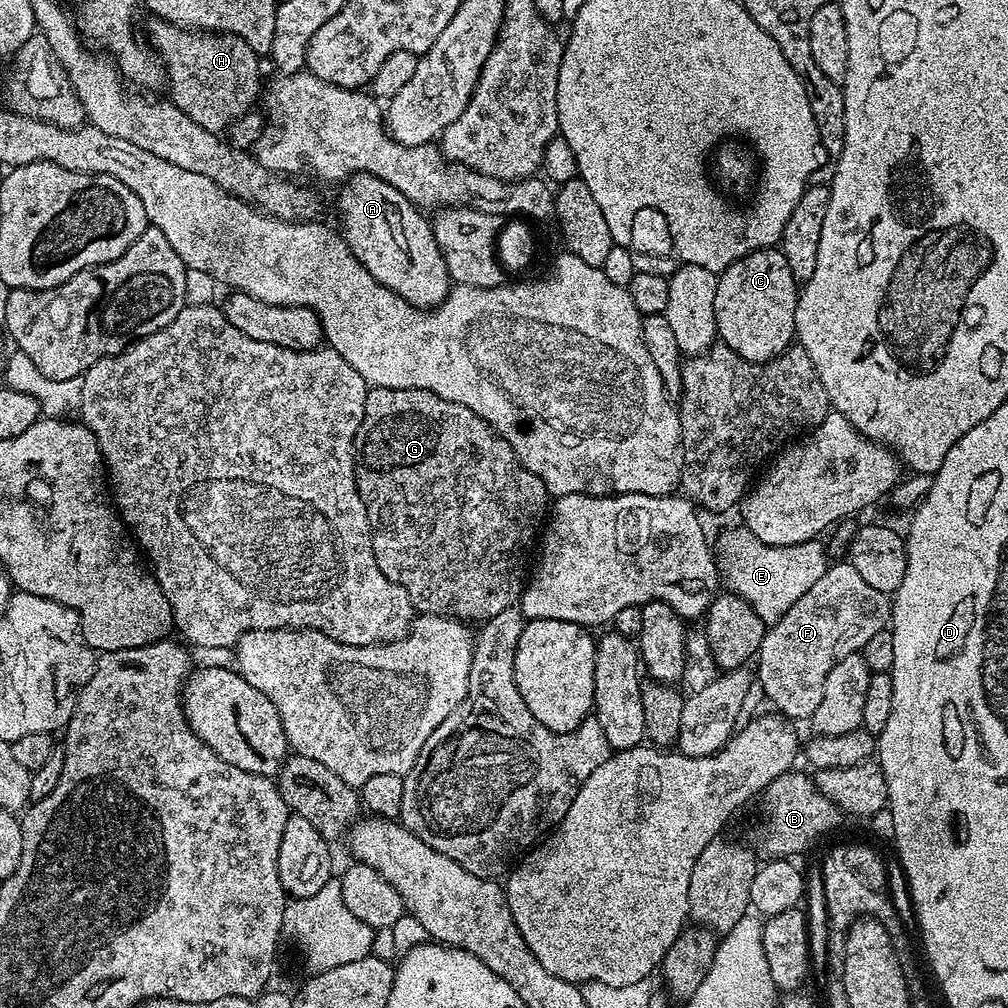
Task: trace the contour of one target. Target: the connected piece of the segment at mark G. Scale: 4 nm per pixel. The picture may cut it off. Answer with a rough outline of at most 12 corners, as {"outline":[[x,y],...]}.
{"outline":[[369,387],[356,485],[417,613],[513,607],[550,508],[485,420]]}

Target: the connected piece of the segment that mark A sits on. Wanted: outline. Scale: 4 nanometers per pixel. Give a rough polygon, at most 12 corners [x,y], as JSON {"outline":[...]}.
{"outline":[[369,172],[341,188],[362,266],[435,309],[450,281],[429,217]]}

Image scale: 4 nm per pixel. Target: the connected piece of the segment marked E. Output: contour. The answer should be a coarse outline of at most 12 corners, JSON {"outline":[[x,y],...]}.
{"outline":[[721,534],[719,579],[771,626],[830,567],[819,539]]}

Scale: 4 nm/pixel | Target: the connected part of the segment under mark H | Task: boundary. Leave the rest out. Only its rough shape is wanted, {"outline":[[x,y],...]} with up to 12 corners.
{"outline":[[152,18],[167,99],[220,134],[253,111],[242,38]]}

